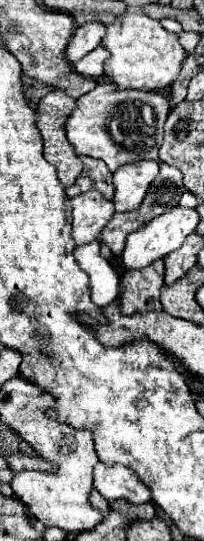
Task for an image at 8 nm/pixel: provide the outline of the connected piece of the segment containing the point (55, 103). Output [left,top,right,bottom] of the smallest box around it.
[36,91,82,187]

